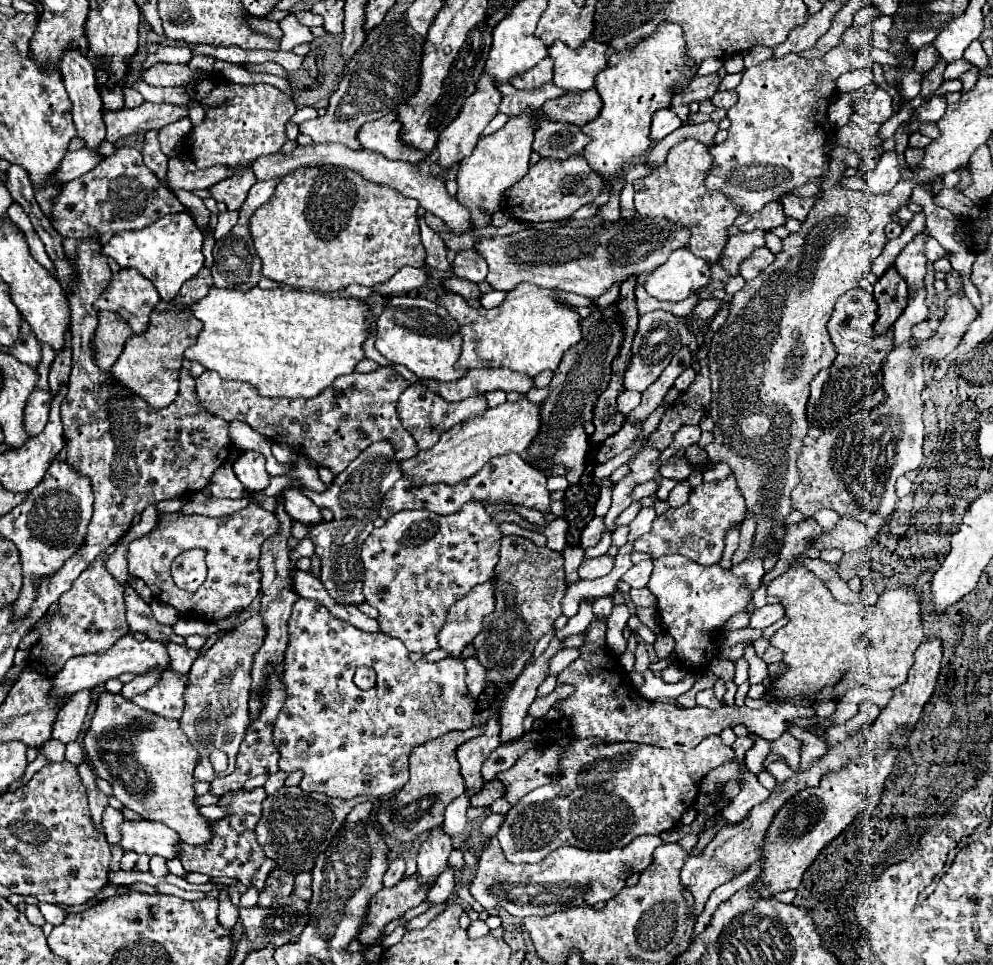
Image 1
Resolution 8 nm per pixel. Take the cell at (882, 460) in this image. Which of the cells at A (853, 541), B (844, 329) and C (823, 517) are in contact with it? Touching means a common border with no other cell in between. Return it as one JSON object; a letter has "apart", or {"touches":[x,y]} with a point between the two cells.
{"A":{"touches":[856,520]},"B":{"touches":[876,405]},"C":{"touches":[829,509]}}

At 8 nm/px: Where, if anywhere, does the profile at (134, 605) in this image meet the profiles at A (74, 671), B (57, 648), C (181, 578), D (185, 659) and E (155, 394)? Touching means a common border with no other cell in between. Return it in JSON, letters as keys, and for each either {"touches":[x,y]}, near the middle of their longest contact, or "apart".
{"A":{"touches":[157,639]},"B":{"touches":[125,609]},"C":"apart","D":{"touches":[175,642]},"E":"apart"}

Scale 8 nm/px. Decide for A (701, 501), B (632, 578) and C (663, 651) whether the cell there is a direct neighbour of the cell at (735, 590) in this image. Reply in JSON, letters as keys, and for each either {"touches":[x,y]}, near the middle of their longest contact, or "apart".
{"A":{"touches":[687,557]},"B":{"touches":[650,573]},"C":{"touches":[673,639]}}

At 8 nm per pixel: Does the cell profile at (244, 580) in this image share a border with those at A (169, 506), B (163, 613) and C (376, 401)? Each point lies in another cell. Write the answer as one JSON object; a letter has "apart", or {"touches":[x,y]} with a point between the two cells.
{"A":{"touches":[168,513]},"B":{"touches":[169,605]},"C":"apart"}

